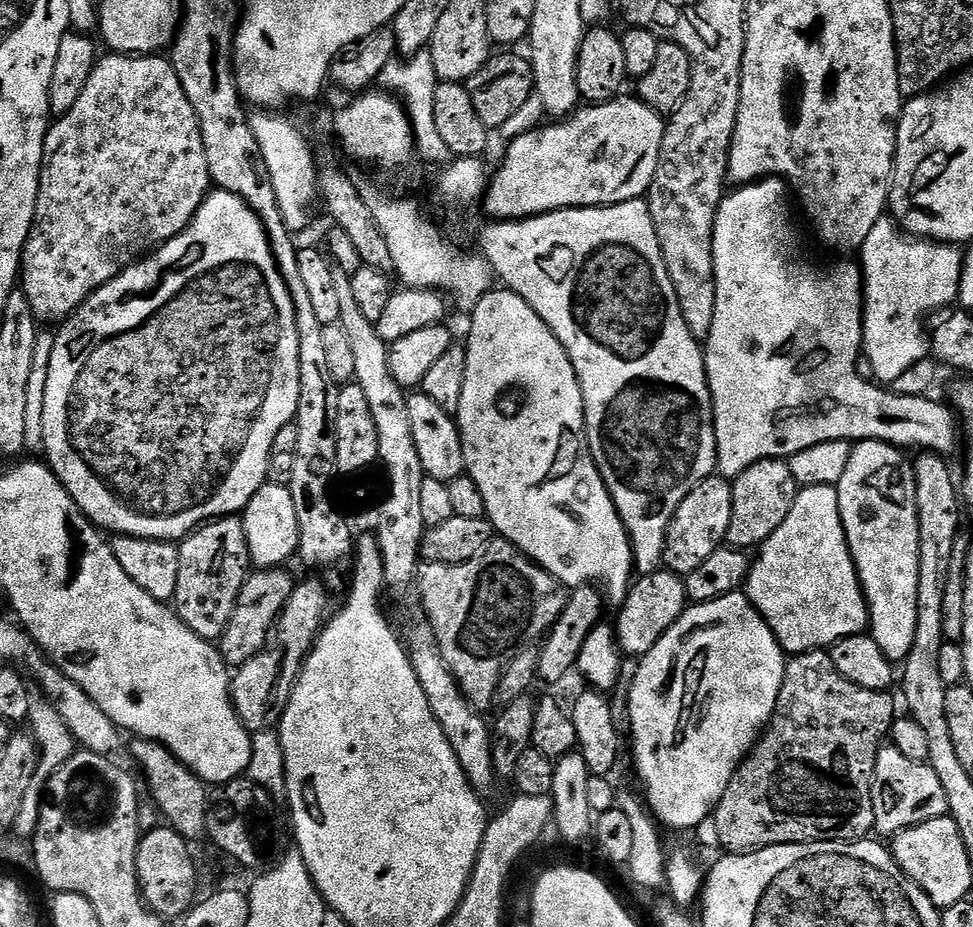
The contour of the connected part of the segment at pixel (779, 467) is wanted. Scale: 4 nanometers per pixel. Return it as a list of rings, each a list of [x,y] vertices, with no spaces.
[[[787,459],[757,460],[754,466],[742,470],[742,474],[732,480],[734,514],[730,516],[727,543],[734,548],[759,549],[766,538],[786,522],[786,514],[790,514],[794,506],[797,491],[792,465]]]

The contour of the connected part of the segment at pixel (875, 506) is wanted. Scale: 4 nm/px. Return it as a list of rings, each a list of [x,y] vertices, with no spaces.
[[[861,440],[853,447],[850,462],[846,462],[846,474],[835,485],[838,506],[852,561],[860,575],[864,599],[868,601],[870,635],[882,646],[882,654],[893,662],[907,660],[914,646],[916,622],[914,619],[914,569],[920,562],[920,535],[918,534],[918,510],[916,509],[916,476],[912,464],[901,449],[884,444],[881,440]]]

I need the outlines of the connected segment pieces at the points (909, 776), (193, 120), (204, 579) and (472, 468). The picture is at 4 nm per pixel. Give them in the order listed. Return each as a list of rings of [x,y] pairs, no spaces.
[[[891,746],[881,748],[876,759],[872,801],[876,819],[875,831],[888,836],[887,838],[895,837],[896,833],[904,832],[922,822],[948,815],[946,790],[942,790],[942,782],[938,782],[938,774],[934,774],[932,765],[922,760],[906,758],[902,750]]]
[[[112,52],[107,55],[101,55],[97,59],[90,78],[86,78],[86,90],[82,90],[78,102],[74,102],[74,106],[70,106],[68,113],[59,117],[44,135],[44,164],[40,168],[36,213],[32,219],[32,229],[24,247],[22,261],[22,291],[30,302],[32,313],[40,322],[67,320],[106,282],[110,282],[117,274],[149,255],[161,244],[186,231],[213,187],[210,166],[206,166],[206,146],[202,142],[200,123],[194,114],[194,106],[190,106],[190,98],[186,98],[186,90],[182,90],[182,82],[178,82],[178,74],[174,70],[171,59],[164,54],[134,56],[123,52]]]
[[[239,515],[221,516],[211,522],[205,523],[194,532],[179,541],[180,557],[178,558],[178,590],[174,601],[174,611],[180,621],[194,634],[204,640],[219,641],[220,635],[226,630],[230,616],[234,614],[234,606],[238,602],[238,594],[246,582],[252,555],[248,549],[248,539],[244,529],[243,519]]]
[[[493,290],[491,292],[487,292],[487,294],[485,294],[485,296],[478,302],[478,306],[471,309],[470,316],[472,316],[472,329],[468,332],[468,340],[466,339],[466,347],[468,349],[468,353],[466,354],[466,382],[462,386],[462,406],[458,410],[458,414],[454,419],[460,426],[460,437],[462,438],[462,446],[464,447],[464,466],[466,474],[470,478],[474,478],[474,482],[478,482],[478,490],[482,490],[482,498],[486,498],[487,520],[492,523],[493,529],[495,529],[503,539],[510,541],[511,544],[513,544],[520,552],[523,552],[529,560],[533,560],[533,562],[538,566],[545,568],[545,570],[547,570],[547,572],[554,578],[558,578],[565,588],[571,590],[573,588],[591,585],[593,582],[600,582],[596,580],[609,580],[609,582],[616,587],[617,601],[622,602],[628,596],[628,589],[631,588],[634,583],[632,542],[628,538],[628,531],[624,528],[622,518],[618,514],[618,510],[612,501],[612,495],[608,492],[608,487],[605,486],[604,480],[600,476],[598,466],[592,457],[592,451],[588,445],[588,431],[586,430],[586,422],[584,421],[584,399],[582,398],[580,383],[578,382],[578,374],[574,370],[574,366],[570,362],[570,358],[566,354],[566,350],[562,346],[562,342],[558,342],[558,338],[554,333],[552,333],[550,326],[546,326],[546,322],[542,322],[542,318],[538,318],[536,311],[532,309],[517,292],[510,292],[507,290]]]

